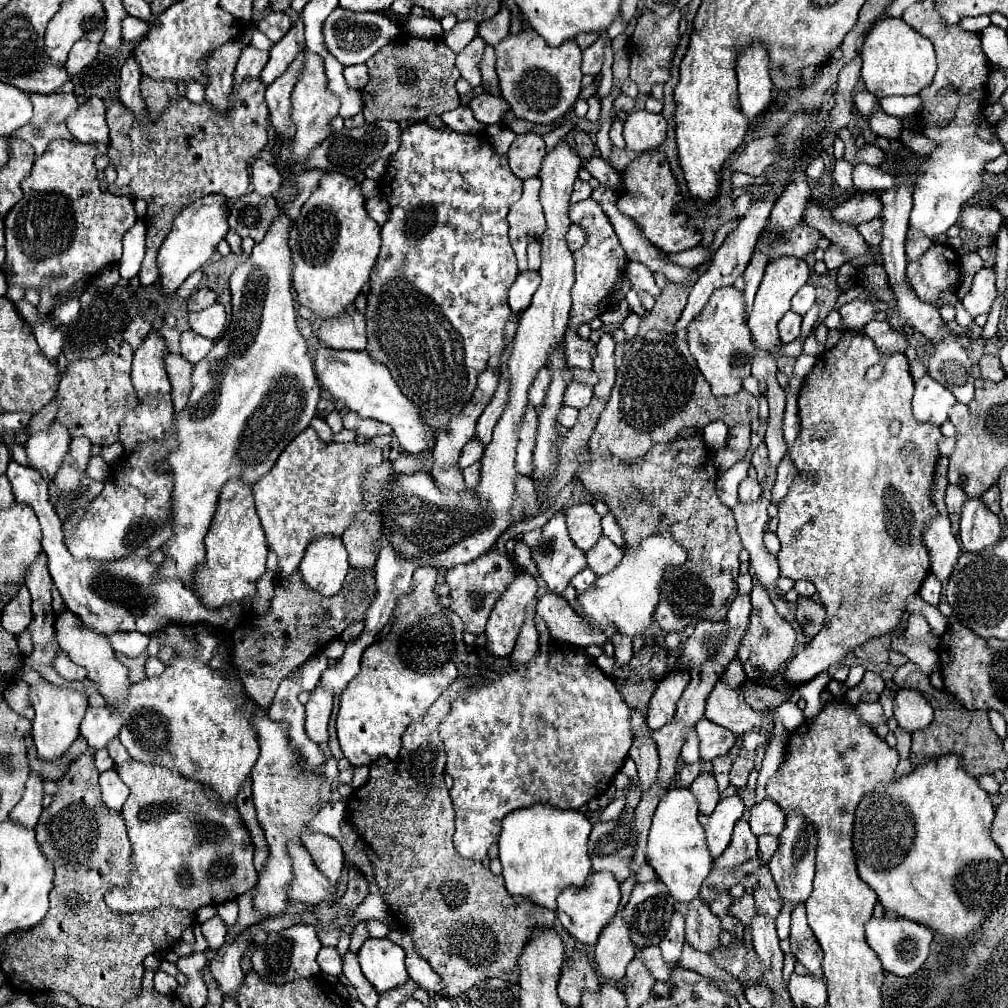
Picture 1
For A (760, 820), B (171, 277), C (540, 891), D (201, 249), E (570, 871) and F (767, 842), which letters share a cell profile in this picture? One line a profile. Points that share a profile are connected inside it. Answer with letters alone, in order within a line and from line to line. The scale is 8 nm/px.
A
B D
C E
F

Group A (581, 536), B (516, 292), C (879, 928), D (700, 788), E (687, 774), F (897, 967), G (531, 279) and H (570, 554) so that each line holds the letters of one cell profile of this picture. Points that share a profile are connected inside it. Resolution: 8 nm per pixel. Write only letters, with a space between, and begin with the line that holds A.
A
B G
C F
D
E
H

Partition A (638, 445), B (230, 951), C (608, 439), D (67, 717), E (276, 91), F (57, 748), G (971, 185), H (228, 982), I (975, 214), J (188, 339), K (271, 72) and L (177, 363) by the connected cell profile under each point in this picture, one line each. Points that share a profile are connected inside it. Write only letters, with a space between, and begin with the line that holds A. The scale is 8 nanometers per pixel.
A C
B H
D F
E
G
I
J
K
L

